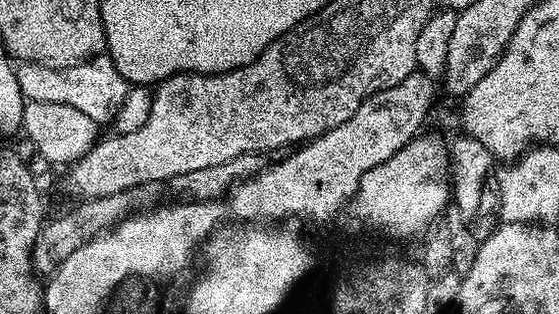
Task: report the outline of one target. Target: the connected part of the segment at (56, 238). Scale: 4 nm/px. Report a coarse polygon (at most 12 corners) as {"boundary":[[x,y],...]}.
{"boundary":[[153,188],[110,193],[49,218],[33,271],[59,272],[95,235],[149,206]]}

